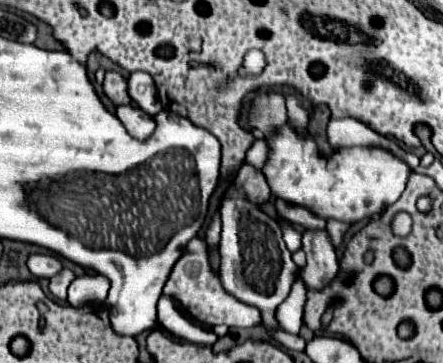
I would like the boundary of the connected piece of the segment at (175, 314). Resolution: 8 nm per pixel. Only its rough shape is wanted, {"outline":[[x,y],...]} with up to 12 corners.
{"outline":[[160,297],[158,323],[178,339],[212,347],[216,333]]}

